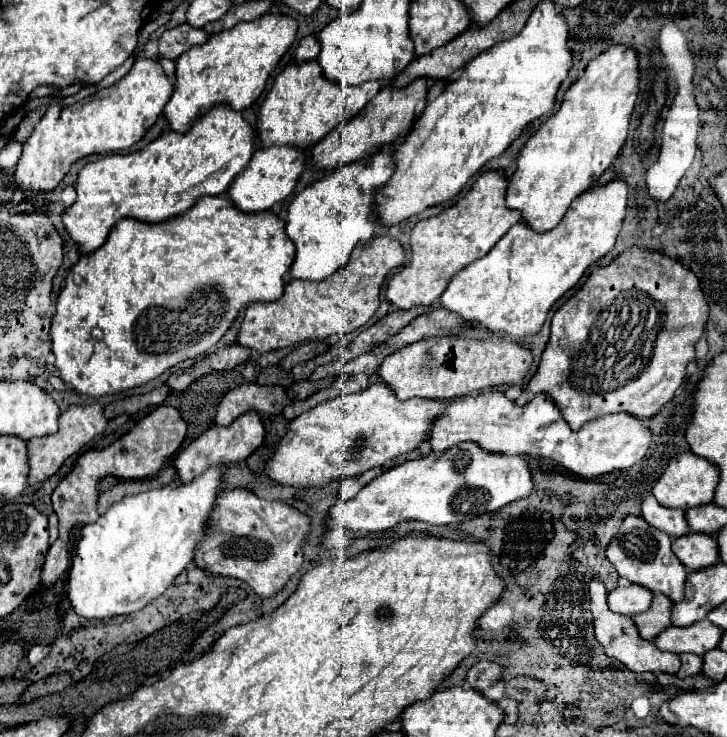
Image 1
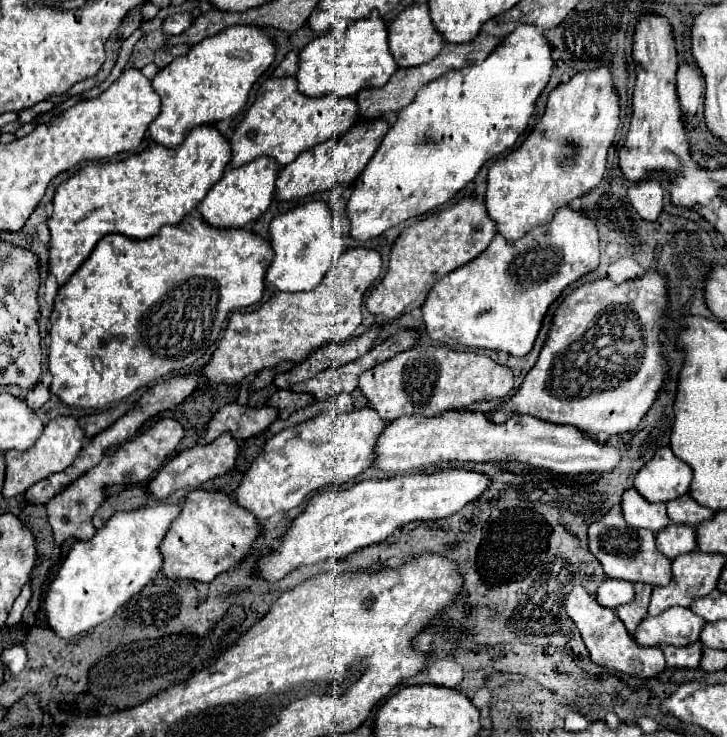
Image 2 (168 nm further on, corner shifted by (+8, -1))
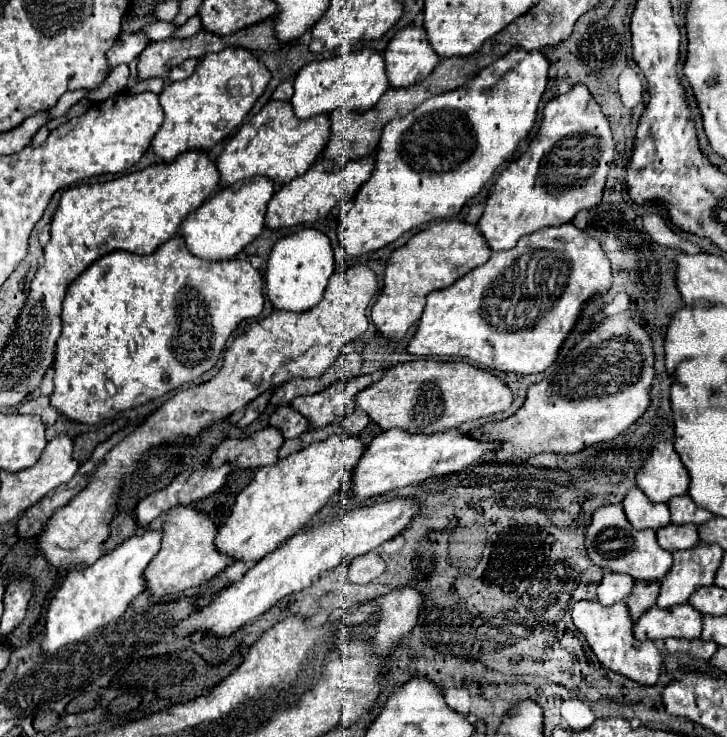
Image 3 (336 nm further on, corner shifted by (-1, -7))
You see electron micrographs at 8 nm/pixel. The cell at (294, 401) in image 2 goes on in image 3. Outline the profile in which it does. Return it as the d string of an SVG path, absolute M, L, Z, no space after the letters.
M282 406L270 416L270 426L280 430L284 438L296 438L308 430L308 420L300 416L292 406Z

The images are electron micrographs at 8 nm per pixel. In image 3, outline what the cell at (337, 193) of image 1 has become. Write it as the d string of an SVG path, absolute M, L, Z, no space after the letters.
M304 228L300 232L284 236L274 244L264 274L266 296L278 310L306 312L322 300L324 288L332 272L334 272L334 254L330 240L314 228Z

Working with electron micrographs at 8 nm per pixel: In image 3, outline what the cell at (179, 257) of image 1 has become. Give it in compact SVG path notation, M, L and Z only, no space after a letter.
M174 236L148 256L130 252L106 254L66 292L62 334L56 342L52 408L74 422L98 424L122 410L142 406L200 378L216 366L228 338L236 332L240 322L260 316L264 306L262 288L264 280L260 272L246 258L224 262L200 260L188 252L180 236Z

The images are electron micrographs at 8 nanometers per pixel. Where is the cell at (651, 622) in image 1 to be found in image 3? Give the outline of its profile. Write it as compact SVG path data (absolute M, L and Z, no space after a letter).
M636 580L630 596L626 598L626 604L630 608L630 616L632 620L640 618L650 606L656 604L660 592L660 584L658 582L646 582L646 580Z

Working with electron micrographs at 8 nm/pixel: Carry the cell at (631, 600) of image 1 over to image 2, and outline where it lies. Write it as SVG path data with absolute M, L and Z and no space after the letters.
M607 578L599 590L597 590L597 602L605 608L617 610L623 604L629 604L635 598L635 588L631 582L615 582L611 578Z

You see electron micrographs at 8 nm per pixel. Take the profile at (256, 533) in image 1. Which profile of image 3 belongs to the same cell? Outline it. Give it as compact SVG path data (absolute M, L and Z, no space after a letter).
M176 506L170 512L166 512L162 520L162 534L162 548L144 572L146 590L152 596L160 598L166 594L180 594L192 586L200 586L202 582L222 572L228 564L232 564L232 560L228 560L224 554L214 552L216 526L206 514L190 506Z

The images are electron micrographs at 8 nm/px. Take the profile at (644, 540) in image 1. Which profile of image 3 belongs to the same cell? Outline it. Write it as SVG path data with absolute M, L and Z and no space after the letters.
M620 504L600 506L592 514L592 522L586 530L586 552L590 560L600 568L610 572L630 574L636 580L660 580L672 566L672 554L658 546L656 532L650 528L646 530L632 528Z

